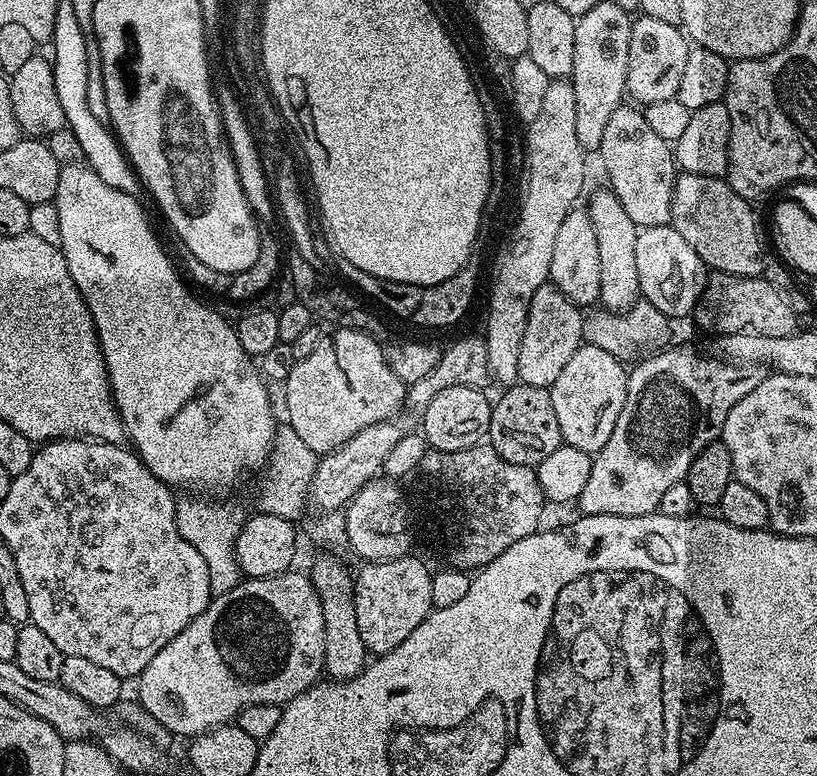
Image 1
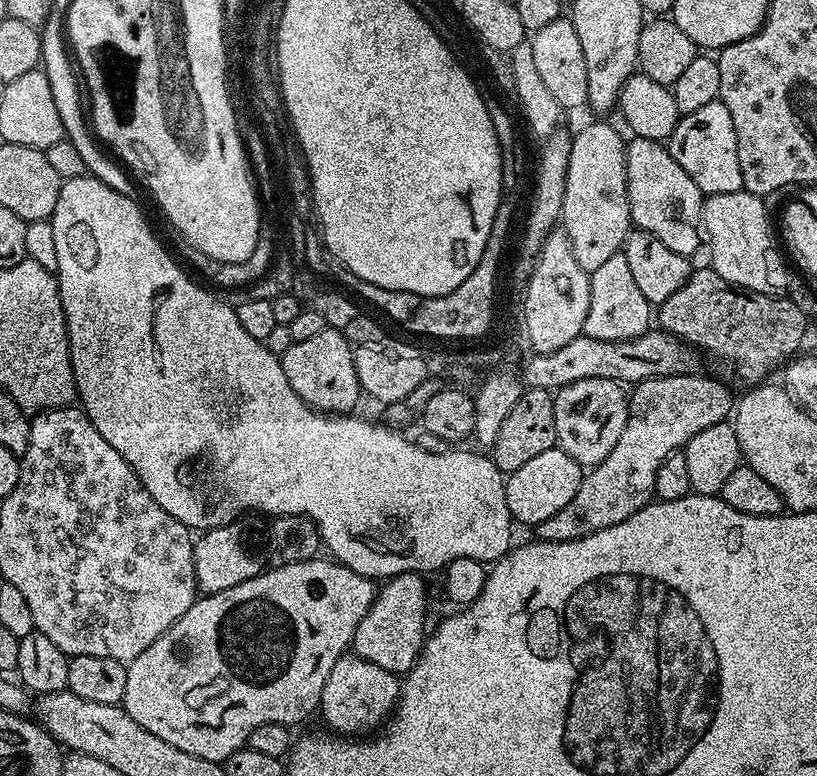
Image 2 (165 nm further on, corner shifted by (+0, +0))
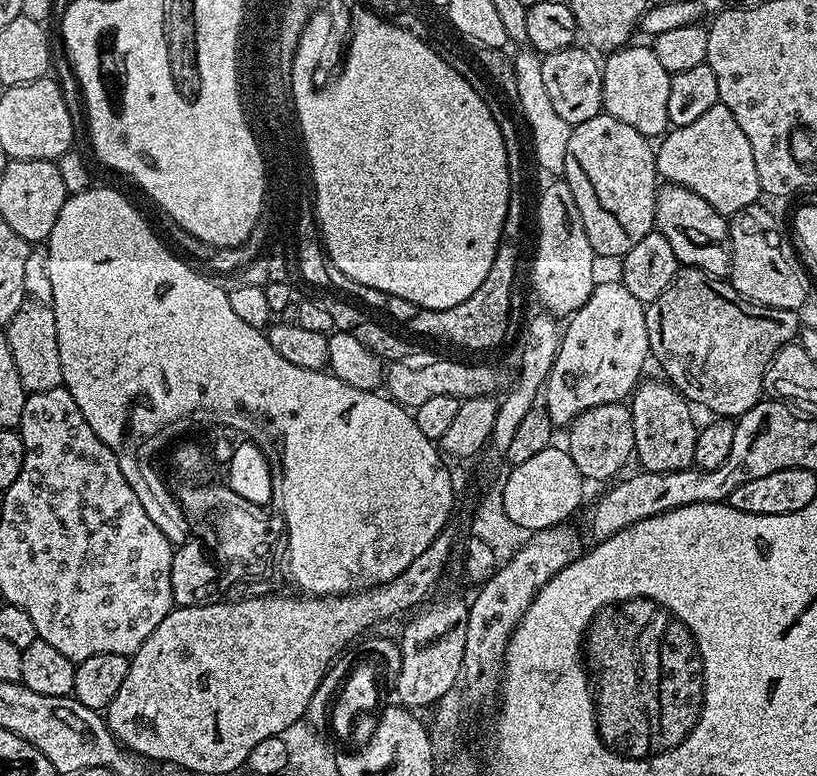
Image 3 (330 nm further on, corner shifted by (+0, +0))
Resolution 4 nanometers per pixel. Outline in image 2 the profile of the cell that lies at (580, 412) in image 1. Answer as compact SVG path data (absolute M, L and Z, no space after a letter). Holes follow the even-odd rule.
M582 378L555 389L552 401L558 447L582 466L601 464L606 454L614 450L622 434L622 426L626 426L629 397L625 389L614 380Z

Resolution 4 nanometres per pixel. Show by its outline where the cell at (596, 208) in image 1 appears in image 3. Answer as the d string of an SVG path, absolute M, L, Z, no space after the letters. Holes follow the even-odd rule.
M616 279L609 284L597 283L590 298L578 311L572 313L570 319L563 325L560 349L548 375L548 382L542 389L542 404L553 425L567 426L586 410L603 404L619 404L627 401L636 391L636 385L642 380L640 371L643 370L644 363L649 363L650 360L645 307L642 301L634 298L634 294L630 294L630 290L626 290L624 283Z

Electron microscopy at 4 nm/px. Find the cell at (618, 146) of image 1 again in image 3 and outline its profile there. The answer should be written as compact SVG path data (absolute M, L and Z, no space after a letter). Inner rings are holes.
M667 182L659 185L656 193L655 231L670 242L677 261L690 268L700 268L707 276L724 278L732 271L732 249L728 245L729 221L690 190Z

